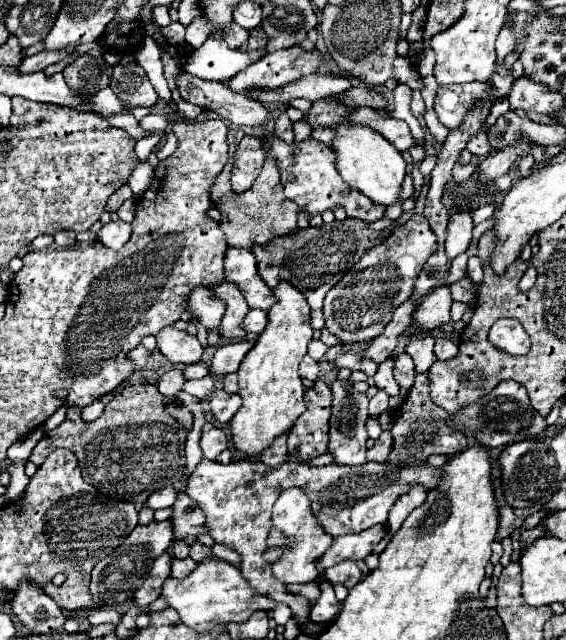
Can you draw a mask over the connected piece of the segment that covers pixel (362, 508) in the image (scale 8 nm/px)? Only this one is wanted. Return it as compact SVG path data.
M257 458L241 460L231 464L219 464L215 460L201 460L197 470L191 474L187 482L187 496L191 496L199 508L207 516L205 530L213 536L215 542L225 544L237 550L241 558L241 572L245 580L255 588L267 592L273 600L281 600L289 604L293 618L299 624L309 620L309 606L311 602L303 596L293 596L287 590L287 584L277 580L271 572L271 562L263 558L267 552L267 536L271 530L271 508L277 496L285 488L307 488L307 492L315 492L315 500L319 500L319 518L317 522L329 536L343 536L363 532L375 524L385 524L389 508L395 504L399 496L409 492L413 486L421 484L427 490L437 488L443 470L431 468L427 462L409 464L405 468L397 468L389 462L367 462L363 466L309 466L301 462L285 462L279 468L269 468Z

